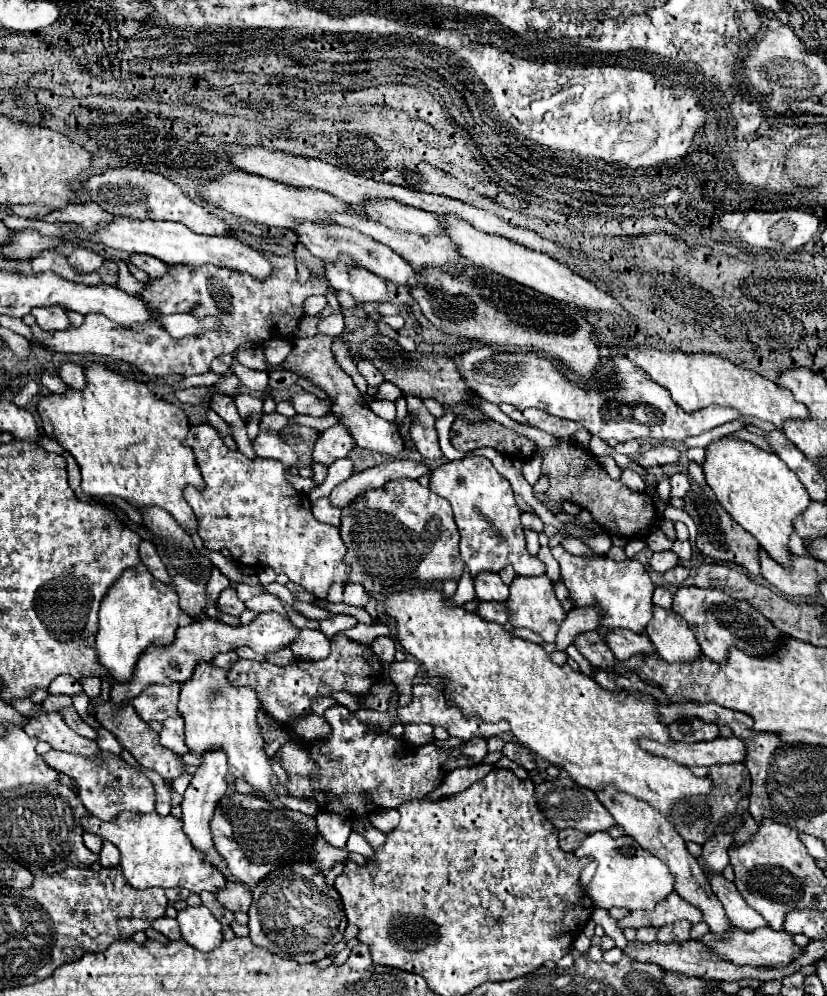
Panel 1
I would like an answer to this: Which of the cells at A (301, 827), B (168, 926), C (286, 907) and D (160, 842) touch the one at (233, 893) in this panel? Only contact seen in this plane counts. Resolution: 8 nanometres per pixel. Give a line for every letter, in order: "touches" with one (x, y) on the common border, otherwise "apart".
A: touches (242, 883)
B: apart
C: touches (252, 900)
D: touches (223, 888)

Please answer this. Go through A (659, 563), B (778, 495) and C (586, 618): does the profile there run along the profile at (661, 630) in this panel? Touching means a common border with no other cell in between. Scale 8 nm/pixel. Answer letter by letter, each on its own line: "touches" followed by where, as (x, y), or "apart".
A: apart
B: apart
C: apart

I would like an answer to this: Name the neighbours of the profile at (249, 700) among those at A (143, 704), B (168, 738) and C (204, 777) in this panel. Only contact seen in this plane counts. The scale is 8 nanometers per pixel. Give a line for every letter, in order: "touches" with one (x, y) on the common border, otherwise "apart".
A: touches (178, 700)
B: touches (184, 733)
C: touches (224, 752)

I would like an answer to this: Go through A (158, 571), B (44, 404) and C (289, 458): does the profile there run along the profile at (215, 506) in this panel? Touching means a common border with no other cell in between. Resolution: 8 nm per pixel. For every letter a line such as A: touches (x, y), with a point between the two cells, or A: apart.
A: apart
B: touches (193, 486)
C: touches (273, 459)

